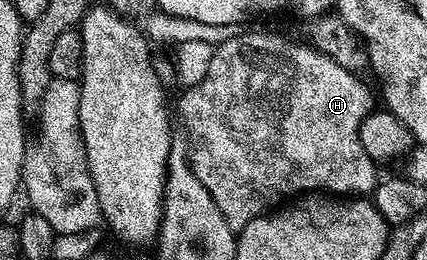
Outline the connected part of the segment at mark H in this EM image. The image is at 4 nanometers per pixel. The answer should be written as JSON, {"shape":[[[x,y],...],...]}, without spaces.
{"shape":[[[246,32],[243,36],[230,36],[222,45],[219,43],[215,47],[212,63],[208,65],[208,74],[204,74],[204,78],[198,84],[189,85],[183,91],[186,93],[179,98],[178,116],[182,119],[183,130],[186,131],[184,139],[188,145],[192,170],[196,178],[204,182],[204,190],[208,190],[212,202],[216,202],[220,214],[224,214],[230,228],[240,230],[248,226],[252,218],[261,216],[263,212],[273,210],[299,194],[310,194],[315,190],[321,190],[326,194],[337,194],[342,198],[362,198],[373,193],[380,181],[379,165],[367,154],[364,146],[360,146],[358,131],[364,118],[375,111],[376,104],[373,94],[353,76],[354,74],[351,69],[338,64],[331,56],[325,56],[309,43],[293,44],[282,36],[269,36],[266,32]]]}

